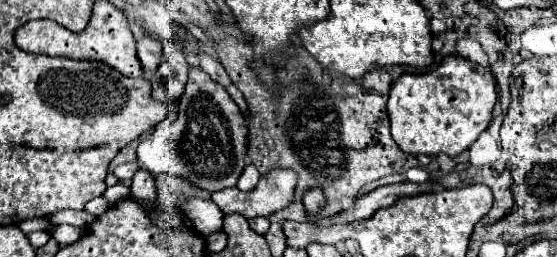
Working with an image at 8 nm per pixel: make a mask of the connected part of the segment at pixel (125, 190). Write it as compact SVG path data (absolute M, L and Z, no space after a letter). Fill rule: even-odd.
M118 183L118 185L114 185L114 187L108 187L102 197L106 197L112 205L114 205L114 203L120 203L120 201L124 201L124 199L130 197L130 187Z

